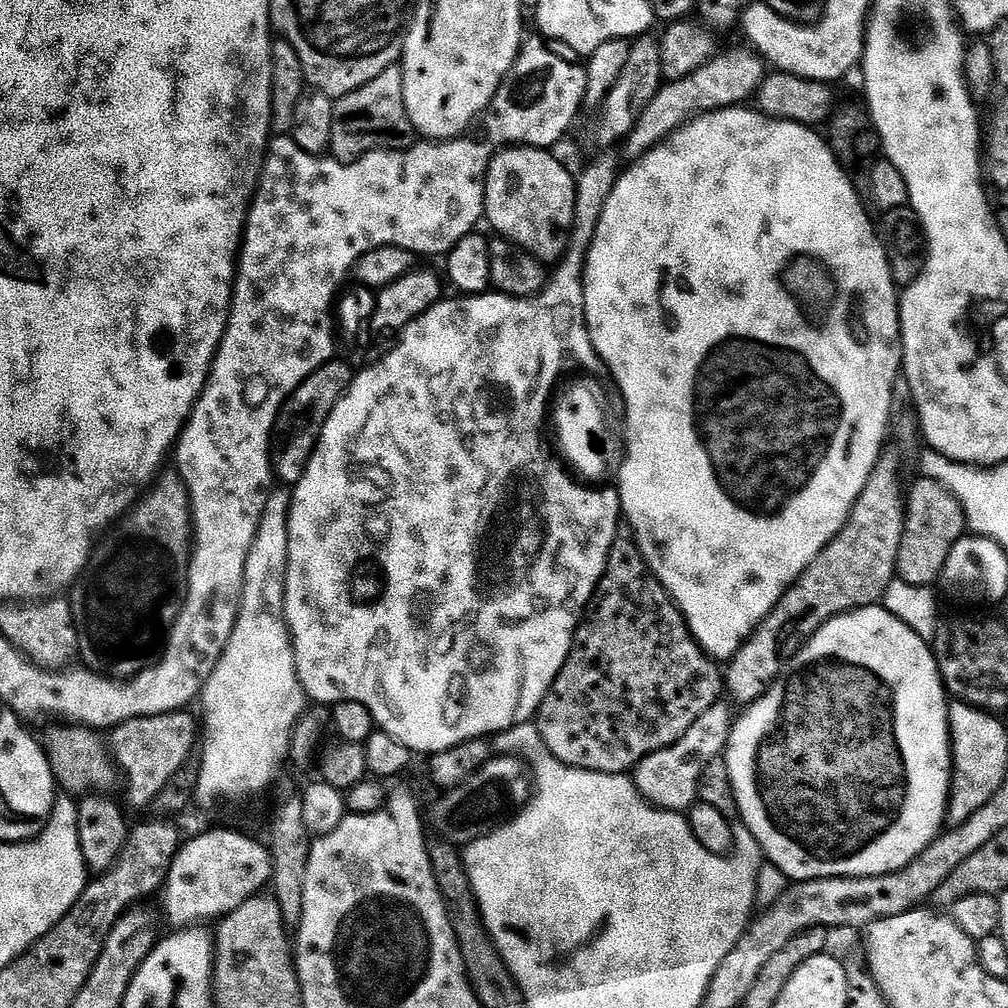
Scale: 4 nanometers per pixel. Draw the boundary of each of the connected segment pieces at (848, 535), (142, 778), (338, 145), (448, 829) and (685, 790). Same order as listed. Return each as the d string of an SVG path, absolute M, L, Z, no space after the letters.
M891 450L885 451L880 461L874 466L862 494L858 494L858 498L852 504L848 523L821 550L818 558L814 558L814 562L806 566L806 570L792 583L792 587L785 592L784 597L776 603L770 615L756 627L755 632L745 640L744 645L734 653L732 659L727 661L726 671L722 676L727 695L732 695L740 706L750 705L758 698L762 698L767 694L773 680L784 671L788 661L800 653L800 649L808 643L808 639L820 629L822 624L833 620L835 616L841 616L844 612L854 612L857 608L866 608L883 601L884 591L896 576L898 546L902 546L904 533L905 503L905 491L902 488L900 490L900 464Z
M181 710L178 712L167 712L161 716L143 716L128 720L125 724L117 724L111 729L110 752L114 757L114 763L124 776L128 779L128 800L136 808L144 808L155 801L156 795L168 787L170 777L174 770L182 766L182 762L188 760L188 756L194 750L195 742L198 740L198 720L191 716L191 711Z
M393 66L382 70L358 90L339 97L332 105L332 143L330 152L341 162L359 160L368 152L403 150L417 143L418 133L406 114L404 70Z
M500 754L489 758L479 770L462 786L447 789L429 808L426 808L426 824L436 835L437 841L453 846L467 846L472 841L496 831L509 819L508 803L512 800L512 791L520 780L524 768L515 760L515 755Z
M718 702L686 730L686 734L669 748L651 753L642 761L642 770L634 770L636 786L642 786L641 796L653 808L663 808L666 812L687 813L693 804L697 803L698 782L702 770L710 762L721 759L722 753L728 747L728 739L732 733L734 712Z

